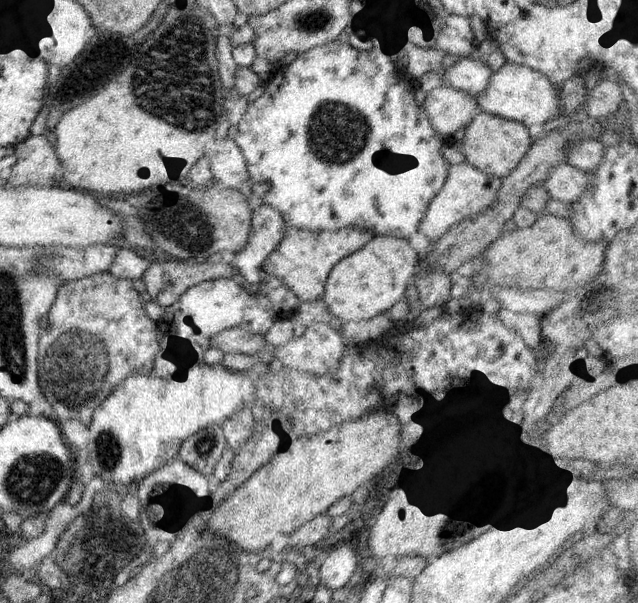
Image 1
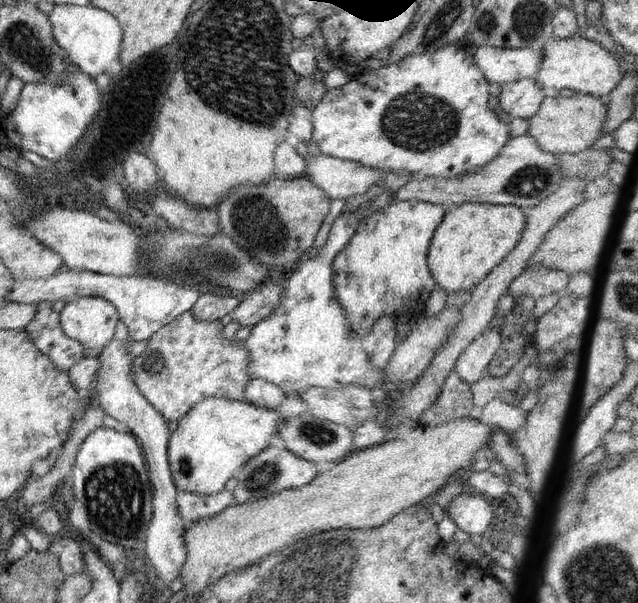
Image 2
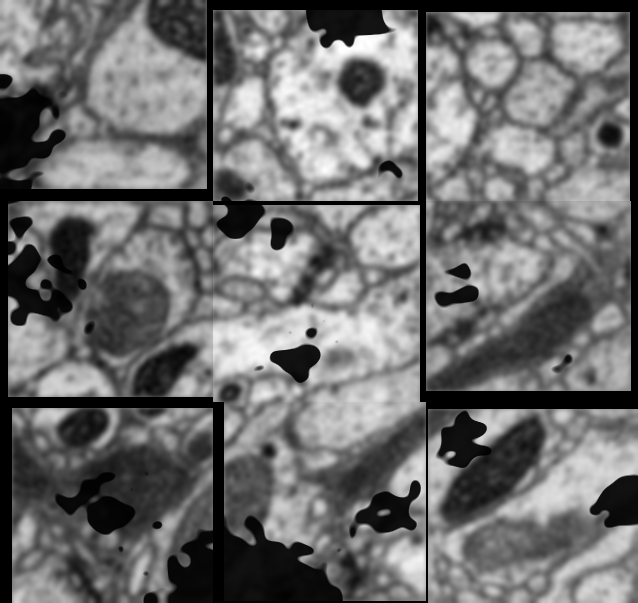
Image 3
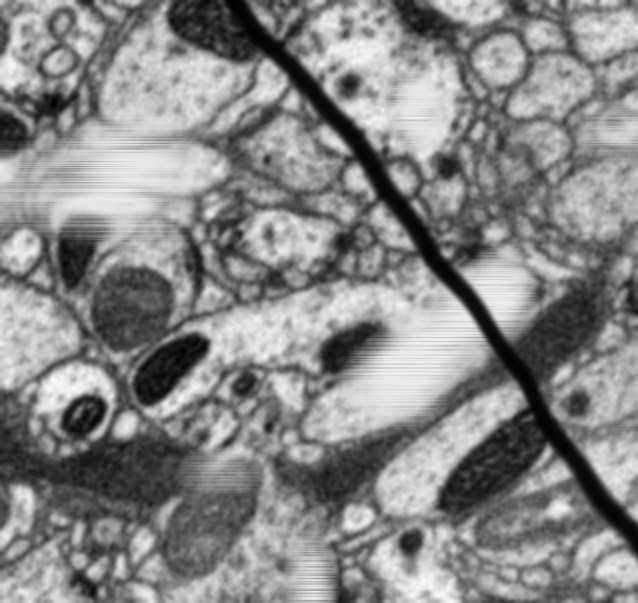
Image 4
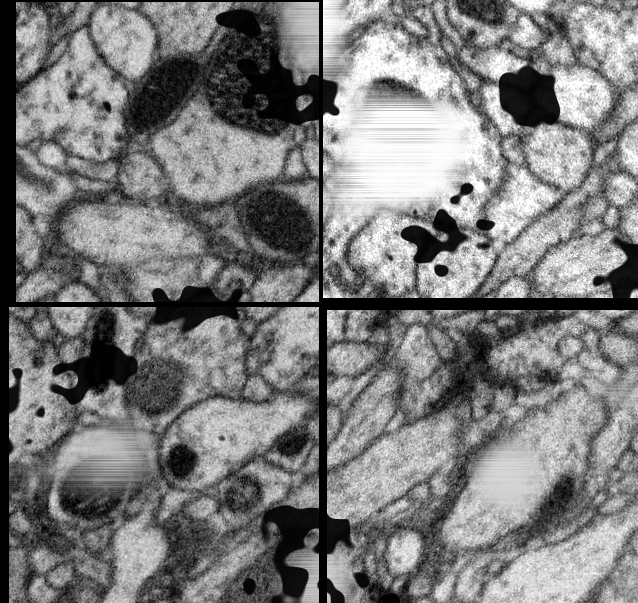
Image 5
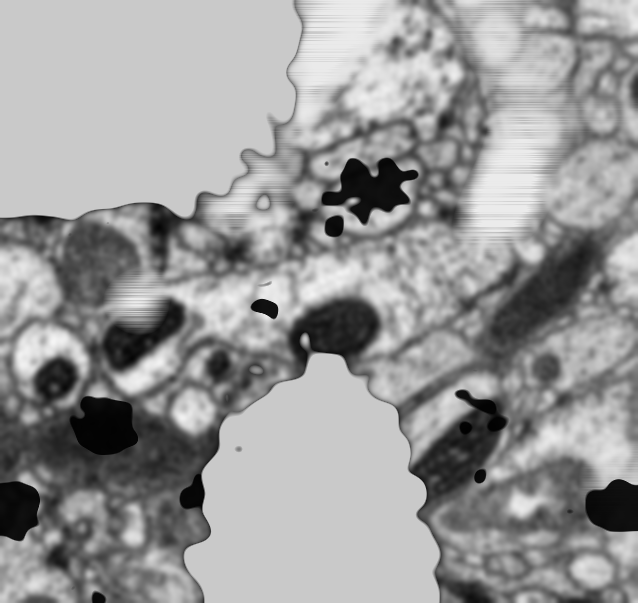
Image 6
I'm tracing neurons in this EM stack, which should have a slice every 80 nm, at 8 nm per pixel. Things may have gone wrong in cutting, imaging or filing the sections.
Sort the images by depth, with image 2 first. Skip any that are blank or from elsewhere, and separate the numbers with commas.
2, 5, 1, 3, 4, 6

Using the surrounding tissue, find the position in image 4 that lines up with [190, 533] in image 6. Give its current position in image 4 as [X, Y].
[197, 540]

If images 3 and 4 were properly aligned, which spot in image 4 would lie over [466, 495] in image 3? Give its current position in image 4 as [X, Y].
[475, 479]

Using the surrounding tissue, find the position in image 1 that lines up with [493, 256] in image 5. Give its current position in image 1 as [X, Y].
[413, 260]

